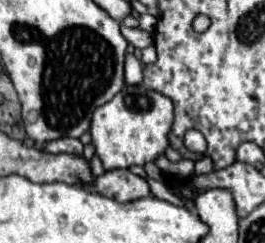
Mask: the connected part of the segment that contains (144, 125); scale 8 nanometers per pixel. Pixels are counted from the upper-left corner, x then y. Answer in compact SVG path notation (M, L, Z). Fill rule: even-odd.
M123 86L123 90L99 106L91 116L91 142L95 146L95 154L101 158L105 170L129 168L133 164L143 166L145 162L153 162L157 156L165 152L169 146L169 130L173 124L173 102L155 92L145 90L143 86Z

